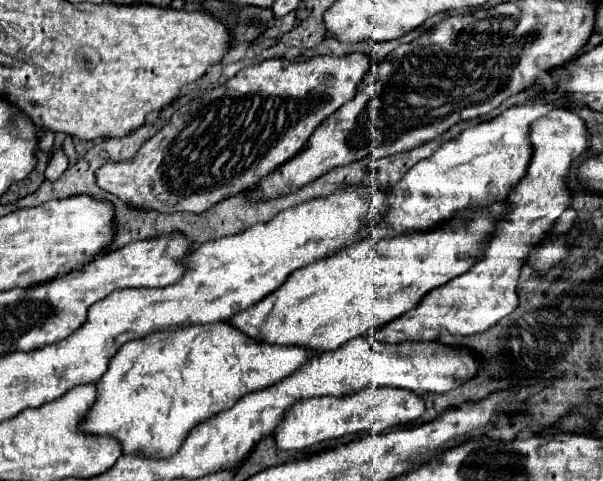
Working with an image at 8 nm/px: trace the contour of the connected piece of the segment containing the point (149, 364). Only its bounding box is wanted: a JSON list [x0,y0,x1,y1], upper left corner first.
[80,321,318,459]

